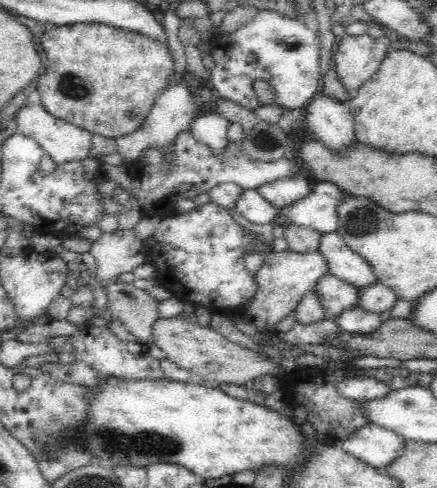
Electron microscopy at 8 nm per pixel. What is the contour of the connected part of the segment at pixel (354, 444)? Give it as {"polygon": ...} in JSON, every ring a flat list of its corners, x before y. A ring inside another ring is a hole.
{"polygon":[[366,424,348,434,347,438,339,440,338,445,368,466,383,469,402,454,406,442,407,440,392,430]]}

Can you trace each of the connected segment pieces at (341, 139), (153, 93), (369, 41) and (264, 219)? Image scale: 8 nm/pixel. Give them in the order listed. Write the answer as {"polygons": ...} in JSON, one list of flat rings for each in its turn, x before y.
{"polygons":[[[319,92,305,107,305,112,308,130,330,150,344,152,356,142,354,117,348,105]],[[102,22,56,26,42,36,42,48,46,51,46,68,44,74,37,76,36,84,32,84,40,92,41,104,52,116,106,138,114,139,138,129,156,98,170,83,170,76,175,74,172,54,163,42,141,32,124,32]],[[366,33,361,36,346,35,337,46,335,67,337,80,351,96,366,82,389,51,390,40,384,35,378,40]],[[243,189,233,210,254,224,268,224,278,214,278,209,264,200,256,189]]]}

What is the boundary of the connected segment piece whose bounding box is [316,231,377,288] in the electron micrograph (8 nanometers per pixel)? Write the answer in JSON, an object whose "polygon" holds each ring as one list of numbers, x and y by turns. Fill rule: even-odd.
{"polygon":[[336,231,320,233,320,244,316,249,326,259,328,270,334,276,357,288,366,288,377,281,368,262,346,246]]}

